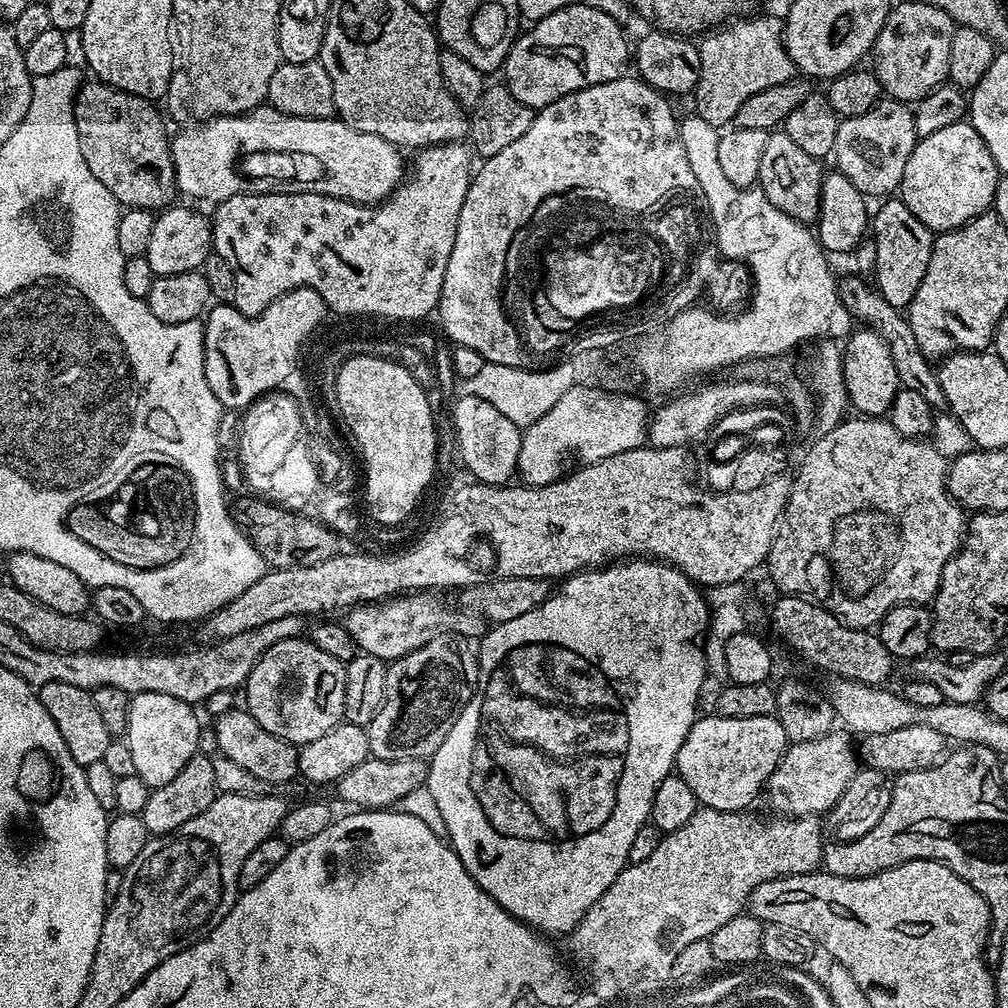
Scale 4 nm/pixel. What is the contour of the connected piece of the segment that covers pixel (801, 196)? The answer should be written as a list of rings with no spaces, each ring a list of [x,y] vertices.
[[[782,130],[769,131],[766,138],[766,150],[762,150],[762,166],[758,187],[790,218],[799,224],[811,225],[820,214],[820,191],[824,181],[825,169],[820,168],[821,161],[806,154],[806,150],[790,139]]]

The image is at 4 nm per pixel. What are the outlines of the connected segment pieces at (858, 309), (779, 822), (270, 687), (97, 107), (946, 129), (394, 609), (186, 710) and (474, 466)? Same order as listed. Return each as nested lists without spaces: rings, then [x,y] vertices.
[[[859,274],[851,275],[841,275],[836,281],[842,306],[846,306],[846,310],[852,315],[853,321],[872,329],[887,342],[892,350],[894,370],[898,370],[900,387],[922,394],[922,398],[926,398],[926,402],[934,410],[947,409],[946,394],[942,394],[937,369],[933,365],[932,368],[928,365],[931,364],[929,357],[925,356],[918,346],[918,338],[914,338],[914,330],[910,330],[907,315],[901,309],[890,306],[890,302],[886,302],[886,298],[882,298],[882,294],[876,291],[875,287],[865,277]]]
[[[700,806],[686,826],[660,839],[658,848],[650,858],[624,867],[606,894],[602,894],[602,898],[598,898],[598,902],[584,912],[578,926],[570,933],[572,956],[581,974],[588,979],[593,994],[604,1000],[612,1000],[627,988],[647,986],[649,989],[659,989],[664,984],[663,980],[671,977],[674,958],[678,958],[678,953],[690,946],[690,942],[711,938],[718,926],[741,915],[750,894],[762,882],[817,871],[824,858],[826,843],[826,837],[820,833],[821,821],[814,816],[772,819],[776,820],[755,816],[752,810],[719,812]]]
[[[311,639],[278,642],[258,658],[243,685],[242,693],[248,699],[246,711],[262,730],[270,730],[291,744],[314,742],[344,720],[344,669],[345,665],[330,658],[326,650],[318,650]]]
[[[95,78],[81,83],[74,101],[74,126],[78,130],[78,146],[90,174],[110,190],[117,204],[124,208],[147,208],[163,210],[177,199],[176,175],[172,165],[172,149],[169,133],[164,133],[165,113],[156,109],[153,101],[118,90],[114,86]]]
[[[972,123],[942,126],[942,130],[935,134],[917,139],[914,154],[910,154],[910,162],[906,162],[906,171],[902,174],[898,198],[910,210],[910,214],[914,214],[914,218],[918,218],[918,222],[922,222],[932,233],[949,232],[961,228],[993,207],[1001,175],[990,150],[986,150],[986,142],[982,142],[982,134],[974,130]]]
[[[401,594],[395,598],[389,598],[383,602],[369,602],[366,604],[357,604],[356,607],[349,608],[347,609],[347,611],[343,613],[342,622],[346,626],[346,630],[350,630],[350,638],[354,638],[354,642],[356,643],[357,649],[359,649],[361,653],[367,654],[369,656],[377,656],[378,659],[385,662],[391,662],[397,660],[398,658],[402,658],[406,654],[410,654],[414,650],[418,650],[419,648],[421,648],[421,646],[424,645],[425,642],[428,641],[430,638],[430,631],[428,632],[428,628],[436,628],[432,630],[439,630],[441,633],[444,634],[455,634],[457,636],[467,636],[469,638],[480,638],[485,635],[486,621],[483,616],[477,616],[475,612],[470,612],[467,610],[459,610],[460,612],[455,612],[454,609],[443,608],[442,605],[435,604],[435,602],[432,600],[416,600],[416,599],[420,599],[420,598],[417,598],[415,595],[412,594]]]
[[[138,694],[129,699],[126,739],[134,757],[135,776],[142,778],[150,790],[166,786],[190,758],[198,755],[202,724],[196,711],[193,705],[170,698],[170,694]]]
[[[464,394],[462,398],[452,408],[452,424],[456,427],[456,444],[460,447],[460,456],[463,467],[473,472],[473,478],[481,484],[507,485],[511,476],[517,475],[517,464],[519,462],[519,448],[521,439],[521,429],[510,418],[505,418],[490,402],[482,402],[482,398]]]

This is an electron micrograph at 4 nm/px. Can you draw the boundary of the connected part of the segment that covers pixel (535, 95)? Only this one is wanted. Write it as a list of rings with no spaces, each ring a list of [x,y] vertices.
[[[569,2],[565,8],[554,10],[550,15],[535,21],[532,28],[521,31],[516,41],[512,43],[512,49],[504,59],[502,69],[506,87],[512,91],[514,98],[522,102],[527,108],[539,110],[548,104],[553,104],[558,98],[566,94],[574,94],[583,88],[589,88],[602,82],[619,80],[630,68],[630,40],[624,37],[620,24],[615,15],[603,12],[597,8],[586,6],[582,2]]]

